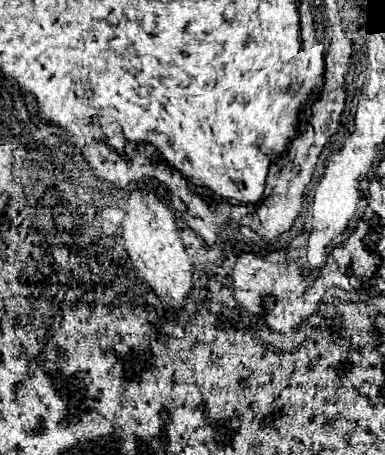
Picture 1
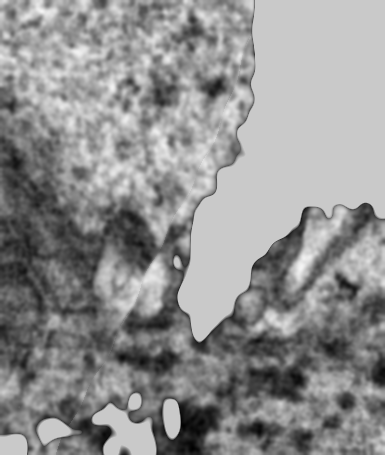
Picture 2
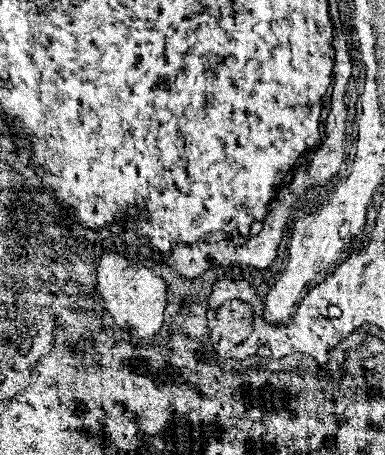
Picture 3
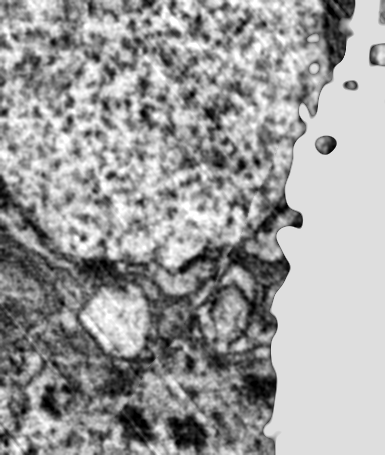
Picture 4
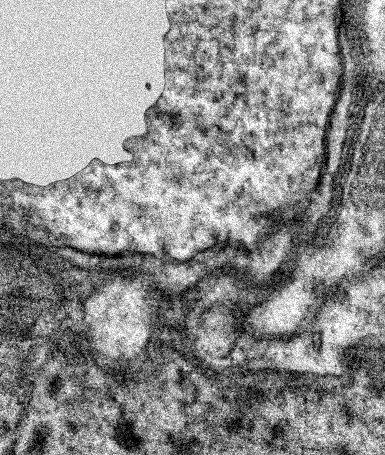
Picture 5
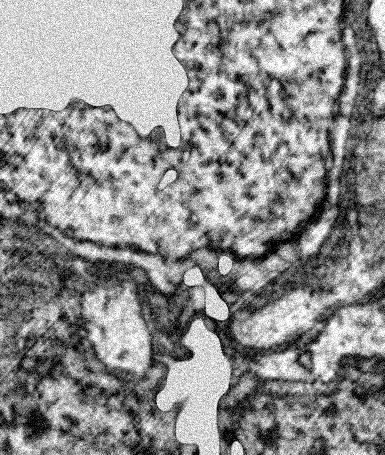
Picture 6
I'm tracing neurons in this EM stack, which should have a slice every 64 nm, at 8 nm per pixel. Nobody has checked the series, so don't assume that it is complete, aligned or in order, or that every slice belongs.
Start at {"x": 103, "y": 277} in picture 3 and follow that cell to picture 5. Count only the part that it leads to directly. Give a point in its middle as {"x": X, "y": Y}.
{"x": 118, "y": 318}

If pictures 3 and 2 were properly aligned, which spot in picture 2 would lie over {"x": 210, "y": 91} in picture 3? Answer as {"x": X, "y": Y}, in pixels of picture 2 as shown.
{"x": 205, "y": 113}

